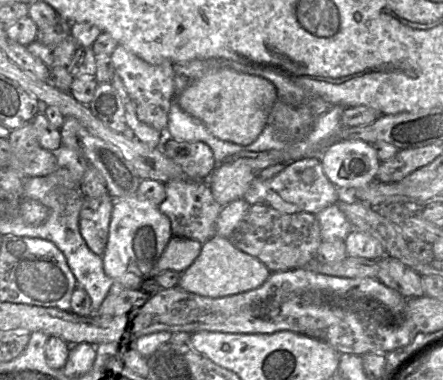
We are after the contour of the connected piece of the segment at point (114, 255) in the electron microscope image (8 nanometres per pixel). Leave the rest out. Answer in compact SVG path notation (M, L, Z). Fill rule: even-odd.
M136 194L113 200L107 242L101 255L105 274L114 282L121 284L125 289L139 289L142 282L148 278L150 271L171 237L170 220L159 211L158 206L139 198Z

